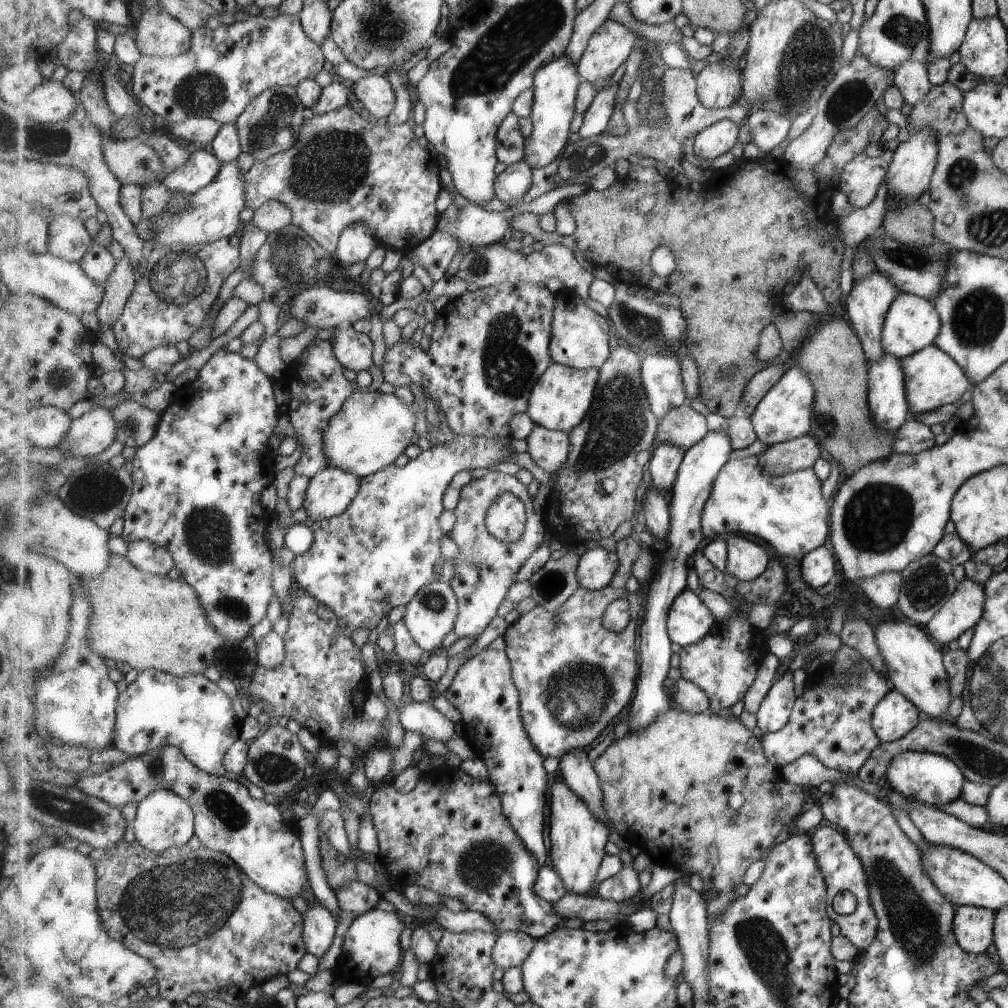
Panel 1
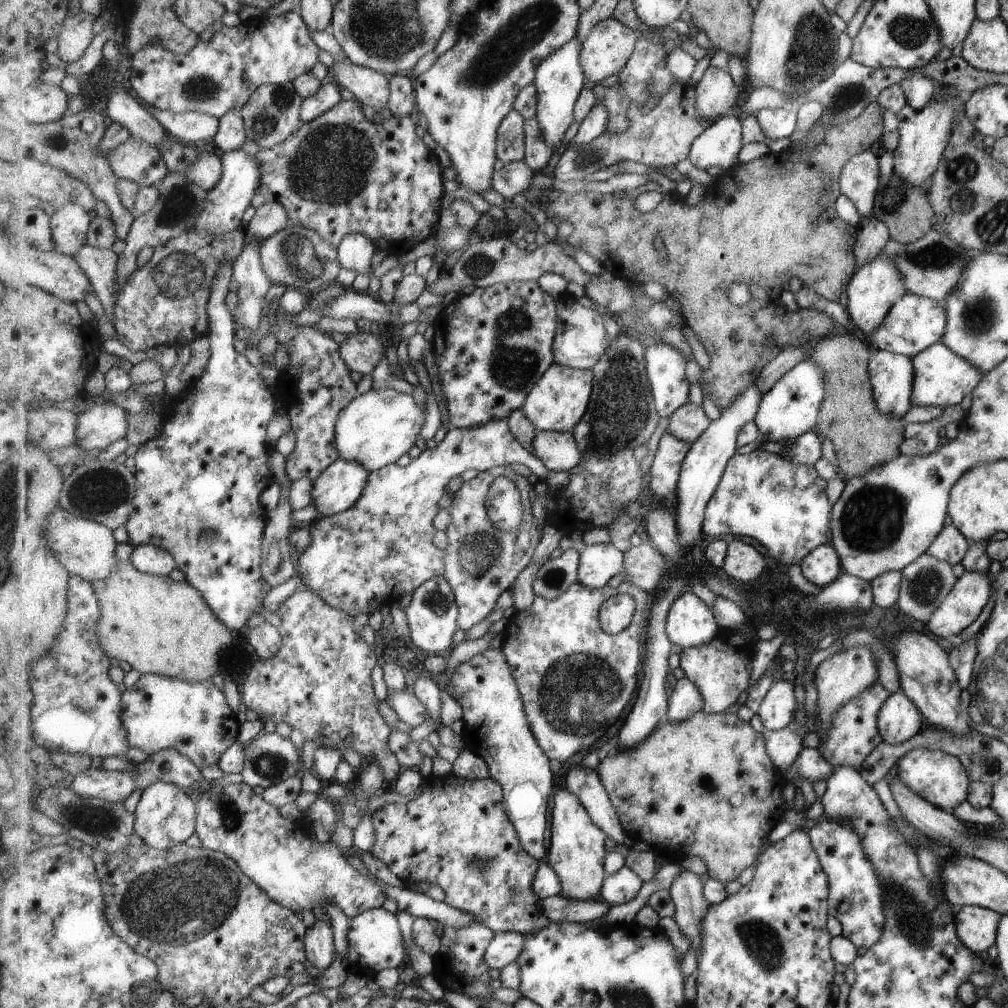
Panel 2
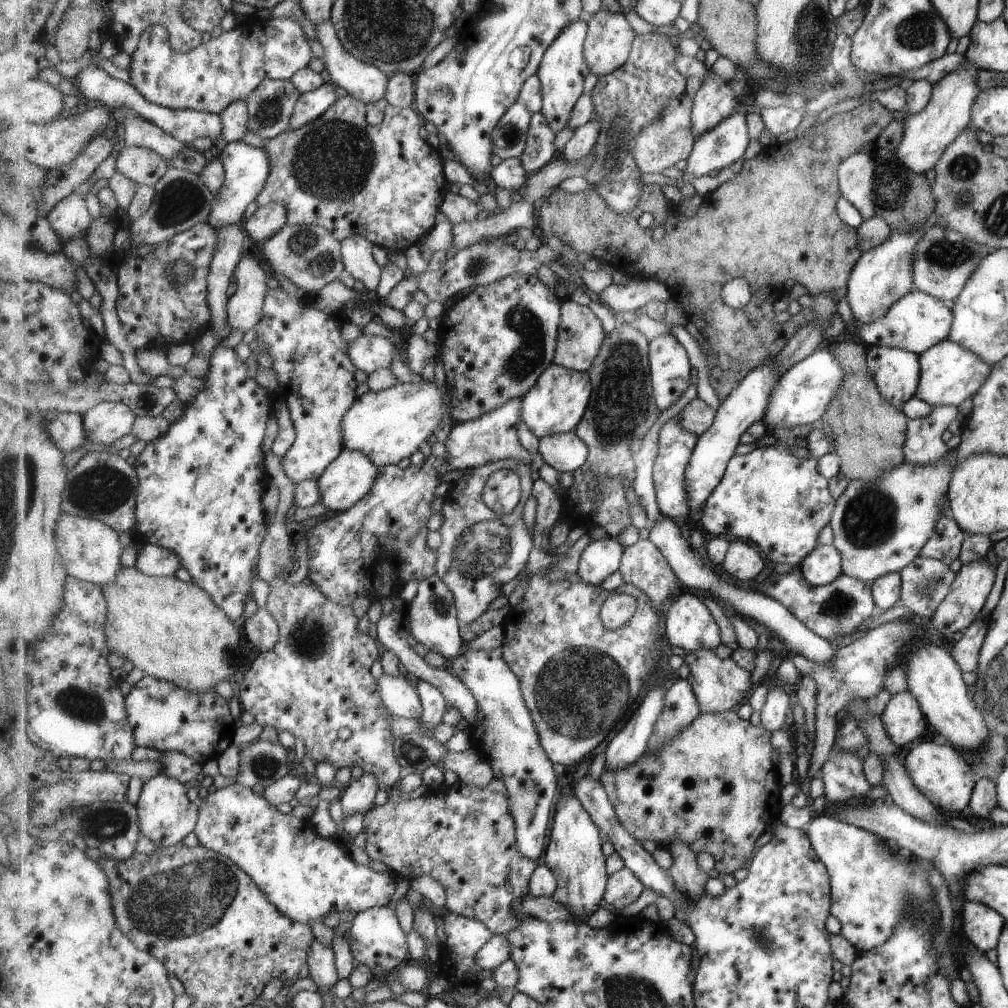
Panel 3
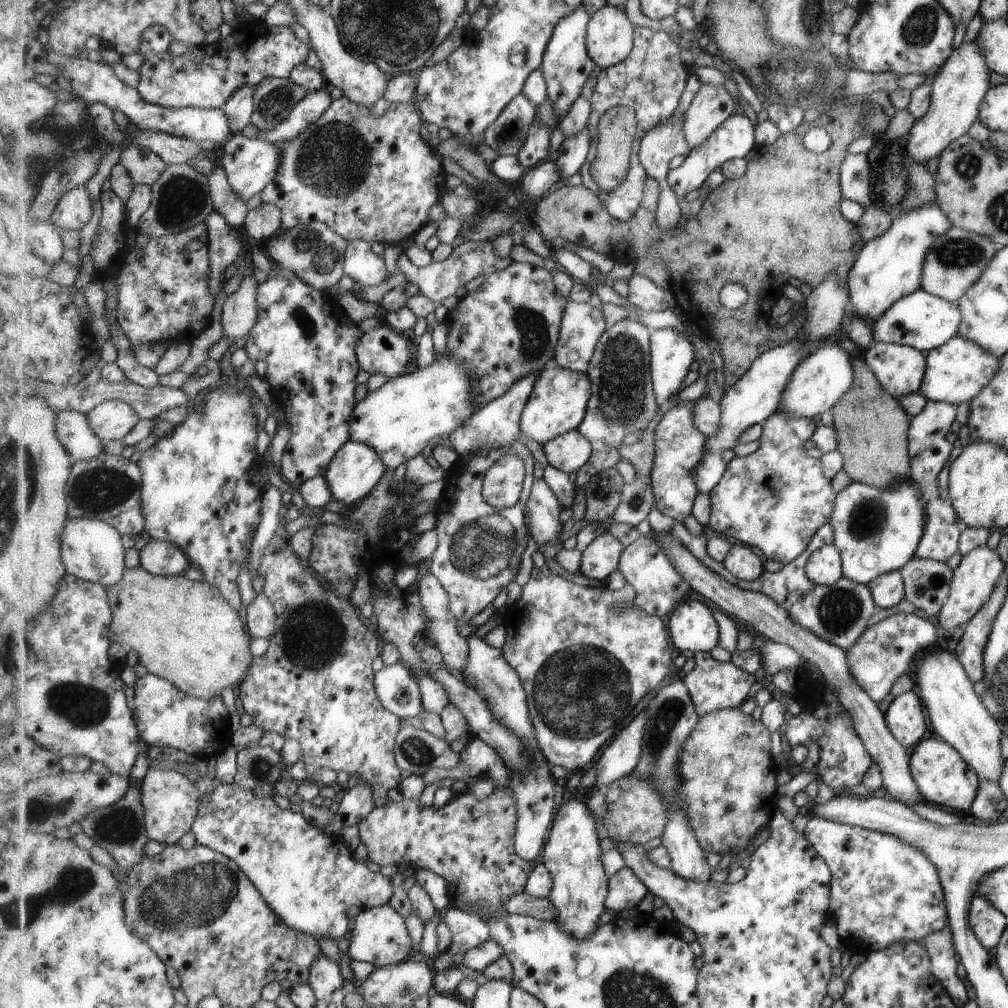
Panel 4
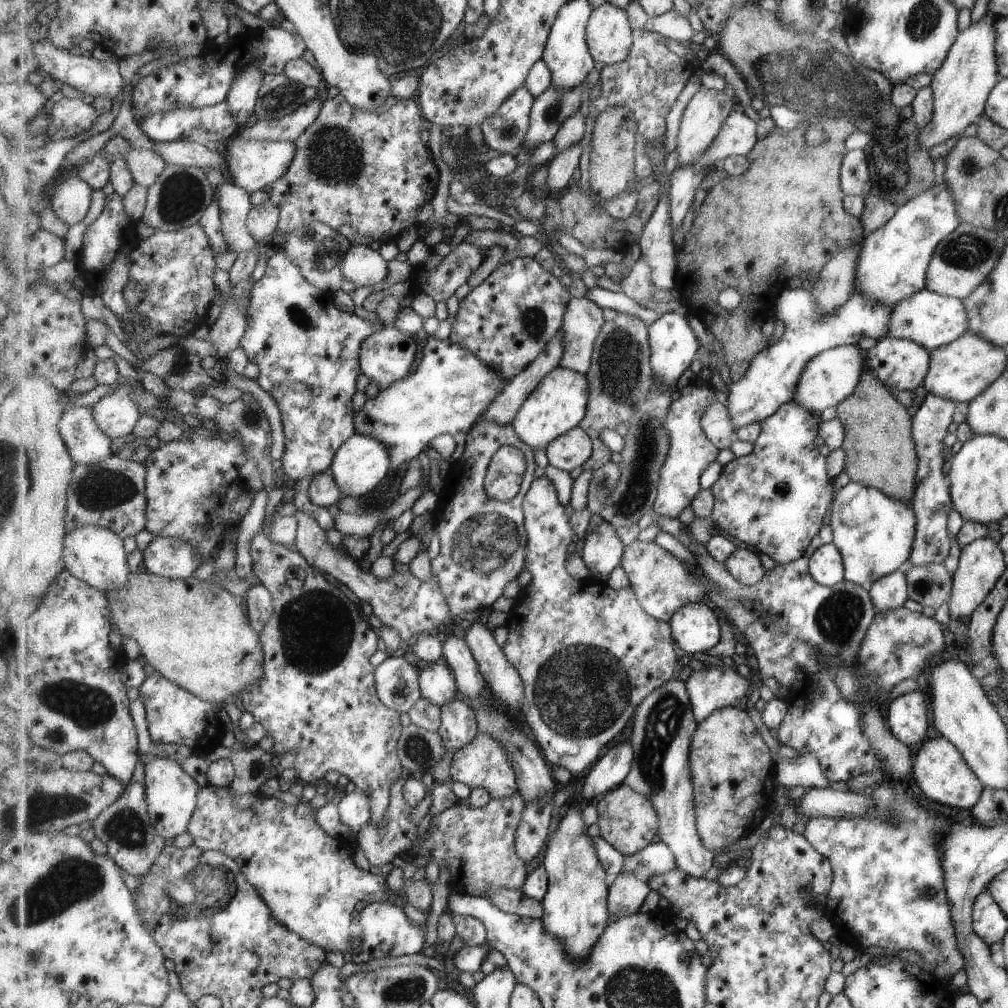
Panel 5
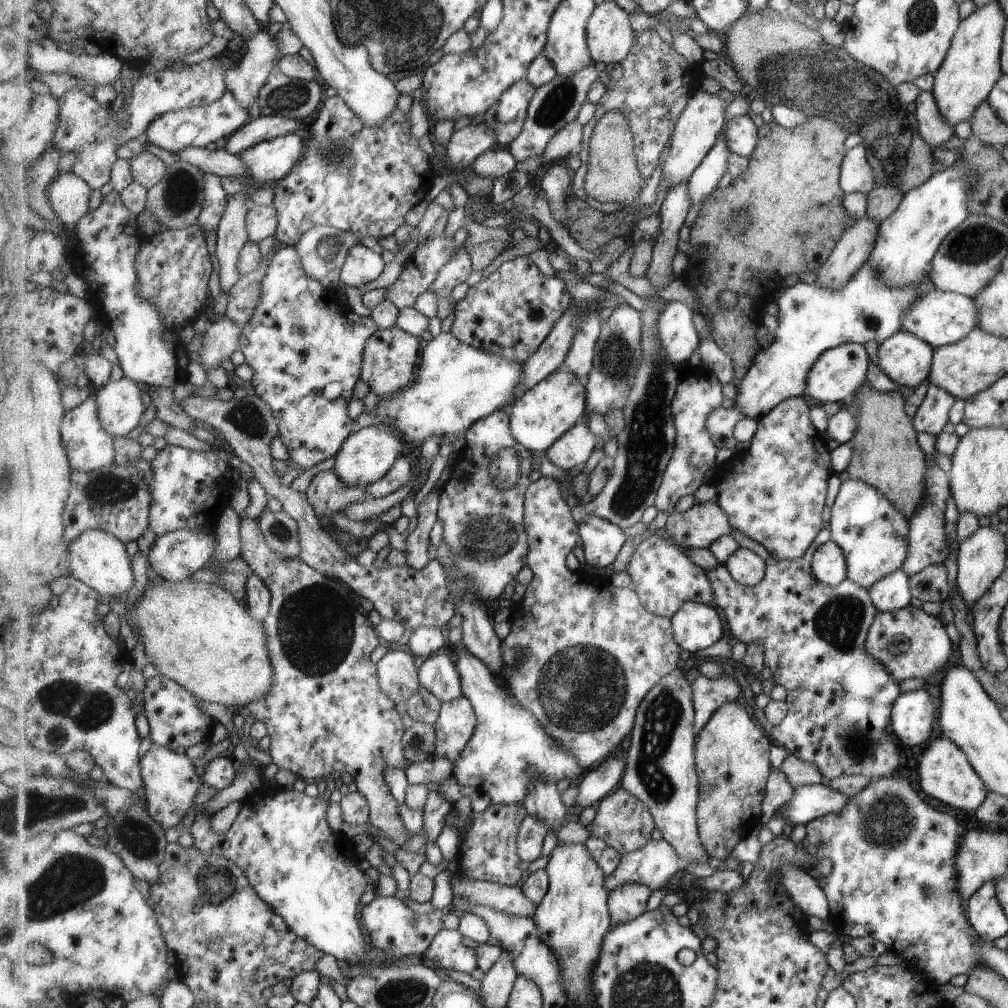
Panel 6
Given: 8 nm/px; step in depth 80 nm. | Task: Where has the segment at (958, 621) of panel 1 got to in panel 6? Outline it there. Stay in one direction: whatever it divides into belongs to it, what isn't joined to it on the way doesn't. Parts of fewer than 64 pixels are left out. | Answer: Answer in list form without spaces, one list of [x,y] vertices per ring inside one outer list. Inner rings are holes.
[[[979,527],[968,537],[958,542],[958,551],[956,557],[957,571],[955,586],[961,600],[965,600],[967,606],[976,604],[976,601],[984,596],[984,592],[992,586],[993,582],[999,578],[1001,571],[1007,566],[1006,558],[1006,540],[1004,539],[1004,528],[997,531],[991,527]]]

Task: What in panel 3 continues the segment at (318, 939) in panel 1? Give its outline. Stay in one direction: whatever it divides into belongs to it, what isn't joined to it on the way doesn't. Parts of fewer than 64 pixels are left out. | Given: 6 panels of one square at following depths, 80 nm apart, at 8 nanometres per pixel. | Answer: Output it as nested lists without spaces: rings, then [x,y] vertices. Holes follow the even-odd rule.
[[[316,940],[308,954],[312,980],[319,990],[325,990],[335,986],[339,982],[338,968],[336,966],[336,952],[333,946],[328,946]]]

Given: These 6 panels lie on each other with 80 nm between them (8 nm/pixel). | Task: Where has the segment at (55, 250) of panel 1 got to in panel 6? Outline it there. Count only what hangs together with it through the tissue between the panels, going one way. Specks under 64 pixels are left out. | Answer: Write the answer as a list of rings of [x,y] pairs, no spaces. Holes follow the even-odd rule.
[[[74,171],[61,173],[48,190],[50,204],[59,221],[69,230],[89,212],[89,184]]]

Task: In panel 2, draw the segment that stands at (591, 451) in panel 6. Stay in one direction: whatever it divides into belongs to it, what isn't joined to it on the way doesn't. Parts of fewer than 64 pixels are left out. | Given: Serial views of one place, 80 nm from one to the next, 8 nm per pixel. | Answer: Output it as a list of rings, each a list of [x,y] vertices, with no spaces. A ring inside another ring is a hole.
[[[535,430],[530,448],[549,470],[554,471],[570,471],[583,456],[573,431]]]

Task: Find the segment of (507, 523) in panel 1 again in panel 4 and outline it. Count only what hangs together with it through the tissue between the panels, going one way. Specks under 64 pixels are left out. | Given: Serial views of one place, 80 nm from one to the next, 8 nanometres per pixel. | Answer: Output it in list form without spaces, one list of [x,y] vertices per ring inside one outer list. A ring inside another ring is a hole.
[[[505,454],[488,470],[483,496],[495,509],[515,506],[521,498],[524,480],[524,460],[519,456]]]

